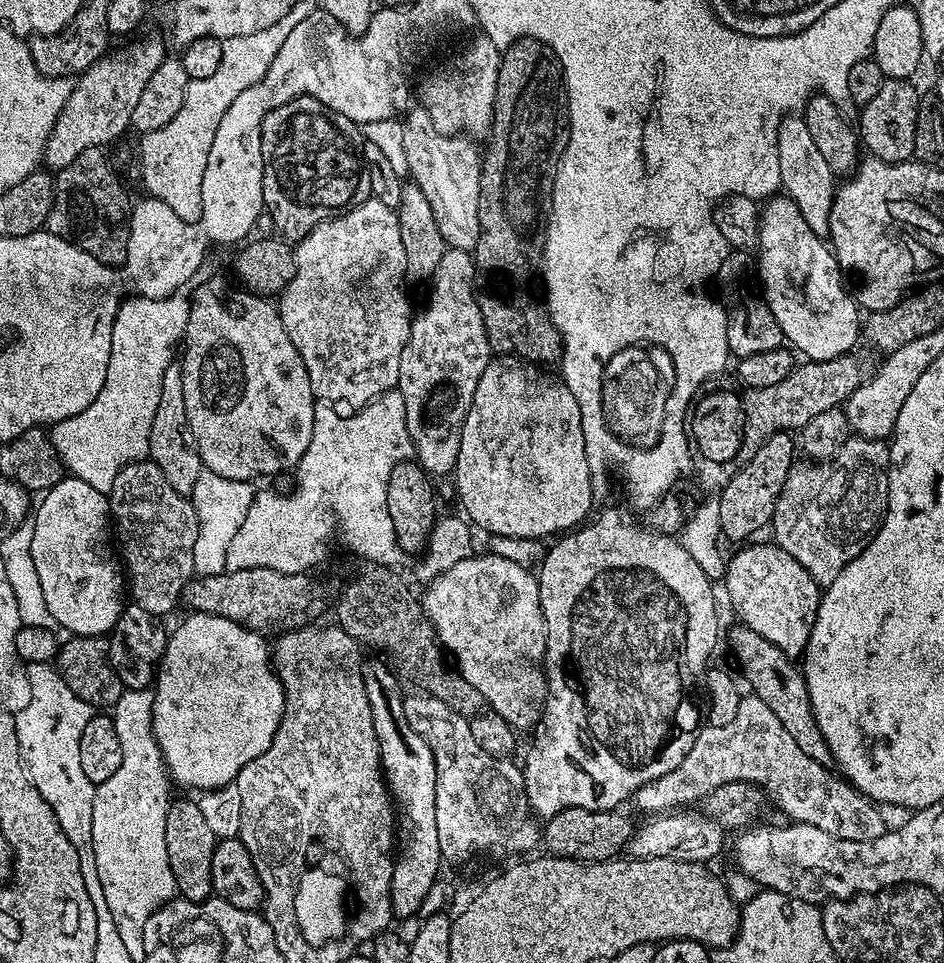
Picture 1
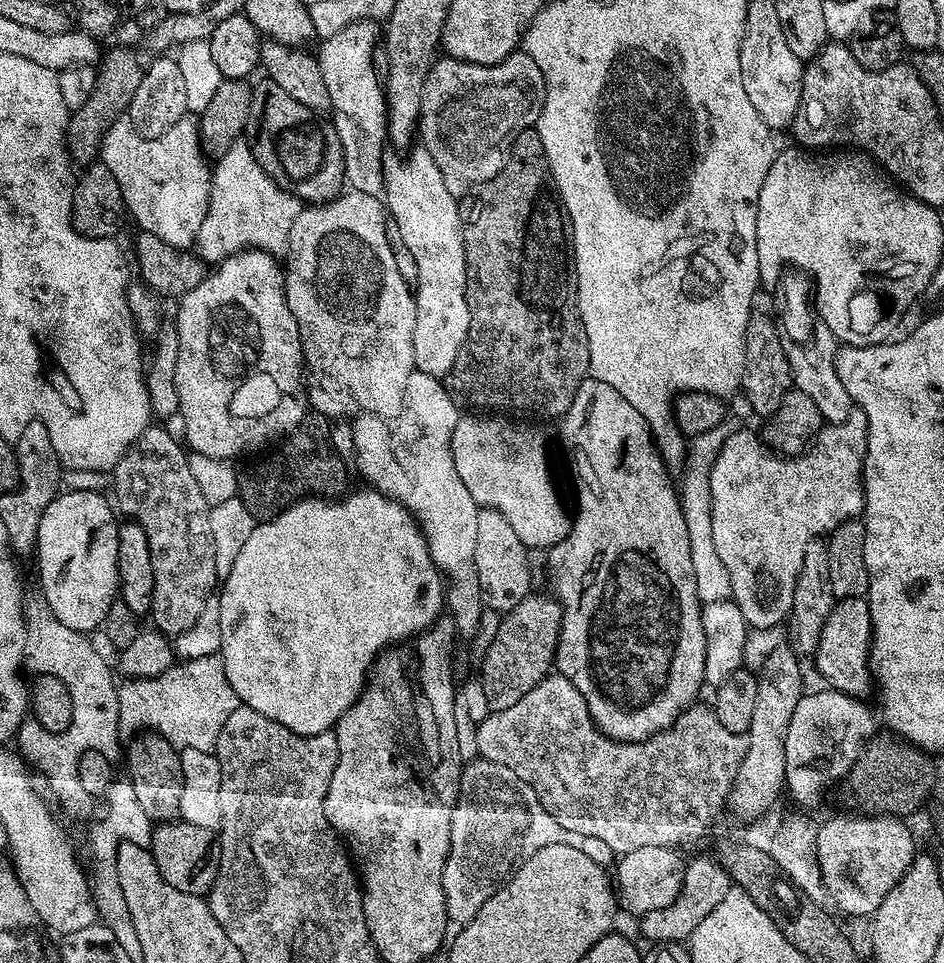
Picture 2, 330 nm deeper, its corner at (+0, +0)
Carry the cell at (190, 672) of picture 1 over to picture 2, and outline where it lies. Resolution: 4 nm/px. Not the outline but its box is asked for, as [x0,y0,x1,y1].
[218,486,446,736]

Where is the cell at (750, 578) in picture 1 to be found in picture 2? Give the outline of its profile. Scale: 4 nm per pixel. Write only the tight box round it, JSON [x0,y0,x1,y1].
[814,596,874,698]

